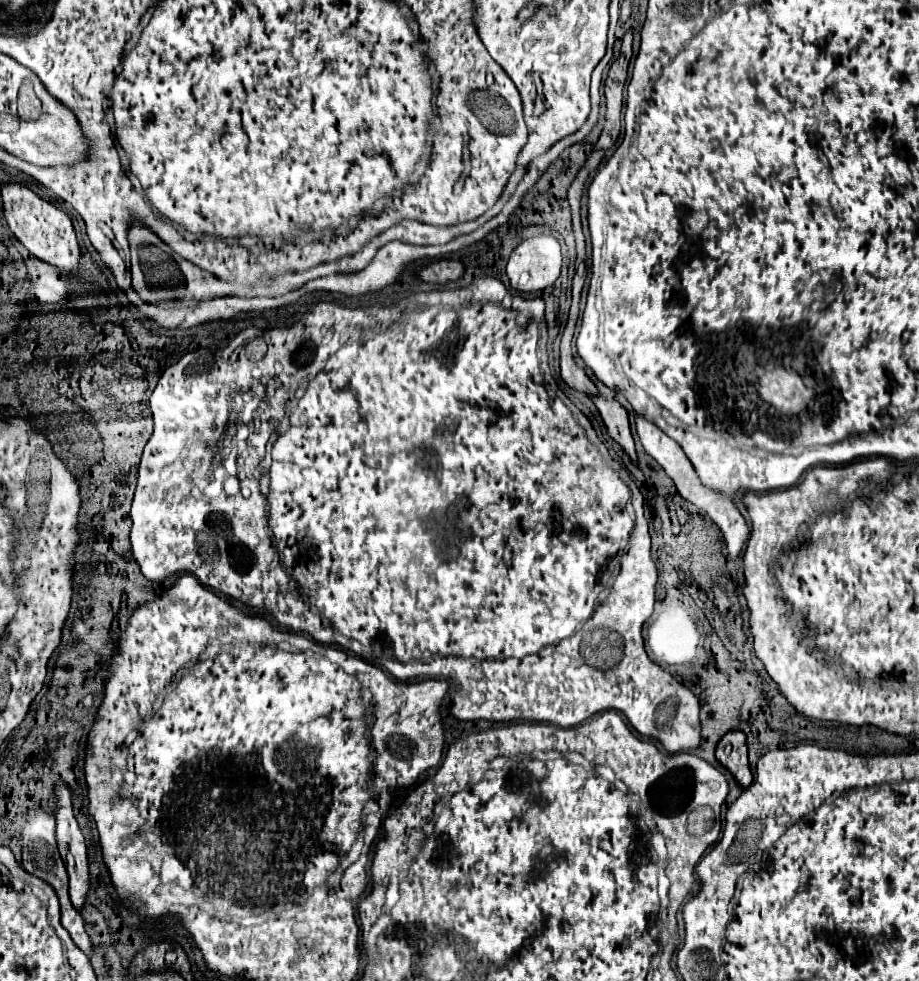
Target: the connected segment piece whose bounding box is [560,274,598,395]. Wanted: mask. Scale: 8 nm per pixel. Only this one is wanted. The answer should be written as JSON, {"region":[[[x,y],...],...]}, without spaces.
{"region":[[[575,274],[572,281],[572,301],[568,314],[566,327],[561,335],[560,343],[560,375],[564,383],[570,389],[576,389],[584,395],[596,395],[597,387],[590,381],[586,371],[576,365],[572,352],[572,340],[575,327],[580,315],[581,292],[584,286],[584,278]]]}

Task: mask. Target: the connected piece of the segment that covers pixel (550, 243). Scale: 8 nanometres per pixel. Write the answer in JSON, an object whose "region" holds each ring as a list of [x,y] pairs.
{"region":[[[552,235],[524,239],[510,255],[506,275],[510,287],[522,293],[538,293],[560,275],[560,243]]]}

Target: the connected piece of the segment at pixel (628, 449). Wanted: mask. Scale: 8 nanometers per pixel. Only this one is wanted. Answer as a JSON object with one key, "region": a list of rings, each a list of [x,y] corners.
{"region":[[[602,395],[592,397],[592,401],[602,415],[602,421],[608,429],[608,435],[624,449],[624,453],[630,457],[630,461],[634,465],[638,465],[638,457],[636,457],[636,451],[634,451],[634,439],[632,439],[632,433],[630,433],[630,423],[628,423],[626,409],[616,401],[604,399]]]}

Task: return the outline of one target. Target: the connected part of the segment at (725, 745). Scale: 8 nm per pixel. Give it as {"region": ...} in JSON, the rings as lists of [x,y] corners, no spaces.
{"region":[[[730,731],[720,739],[716,747],[716,759],[734,775],[742,789],[746,789],[752,783],[746,737],[742,731]]]}

